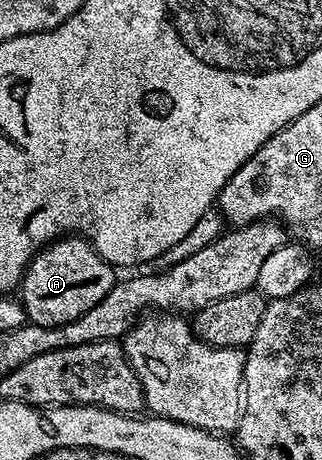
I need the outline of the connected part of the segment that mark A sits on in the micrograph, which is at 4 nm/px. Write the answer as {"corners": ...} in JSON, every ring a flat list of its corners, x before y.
{"corners":[[62,236,34,254,19,287,19,301,25,317,34,326,67,324,83,312,91,312,115,281,114,267,98,258,93,243,80,236]]}

